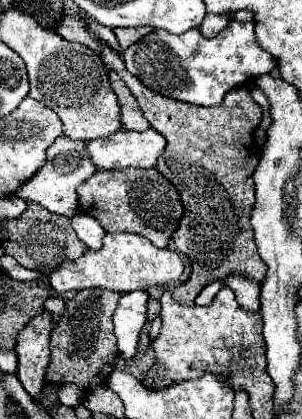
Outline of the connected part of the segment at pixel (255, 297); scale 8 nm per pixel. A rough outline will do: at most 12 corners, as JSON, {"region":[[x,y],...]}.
{"region":[[225,278],[245,310],[259,310],[259,288],[247,278]]}

